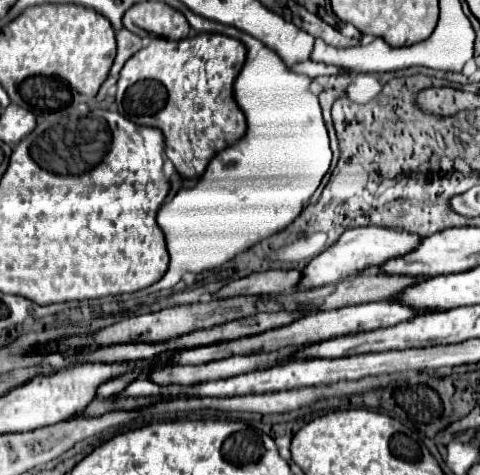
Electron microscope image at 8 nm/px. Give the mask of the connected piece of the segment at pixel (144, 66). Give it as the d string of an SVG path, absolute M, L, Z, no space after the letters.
M195 34L195 36L189 36L189 38L177 40L177 42L165 40L165 38L153 38L147 48L141 48L137 54L133 54L133 58L129 58L129 60L125 62L125 66L123 66L121 74L119 74L119 82L117 82L117 96L115 96L117 110L119 110L121 116L129 118L131 122L135 122L135 124L139 124L139 126L159 128L159 130L163 132L163 136L165 136L165 154L167 154L167 158L173 162L175 170L177 170L183 178L199 178L199 176L205 172L207 164L211 162L211 158L213 158L215 154L219 154L221 150L225 150L227 146L231 146L233 142L237 142L239 138L245 136L247 122L245 122L243 112L239 110L239 106L237 106L235 100L233 100L233 82L235 82L237 74L241 72L241 68L243 68L243 64L245 64L245 54L247 54L247 50L245 50L245 46L243 46L239 40L229 38L229 36L223 36L223 34Z

